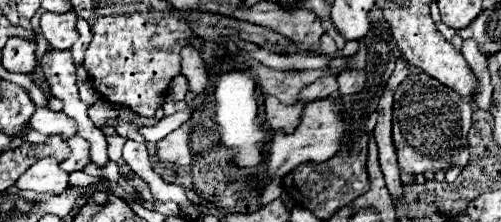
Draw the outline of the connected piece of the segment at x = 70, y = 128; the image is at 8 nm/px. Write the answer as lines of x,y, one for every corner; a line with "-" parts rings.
38,107
34,111
34,117
30,119
30,127
40,135
64,135
72,137
76,133
76,125
66,113
52,111
48,107

